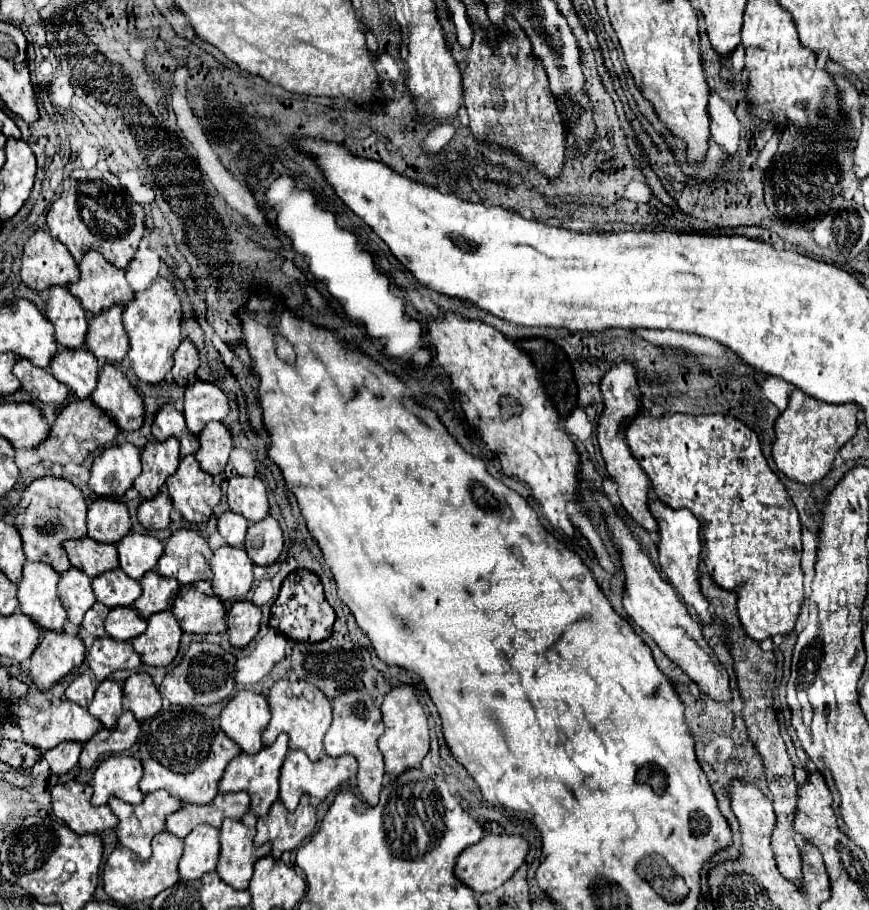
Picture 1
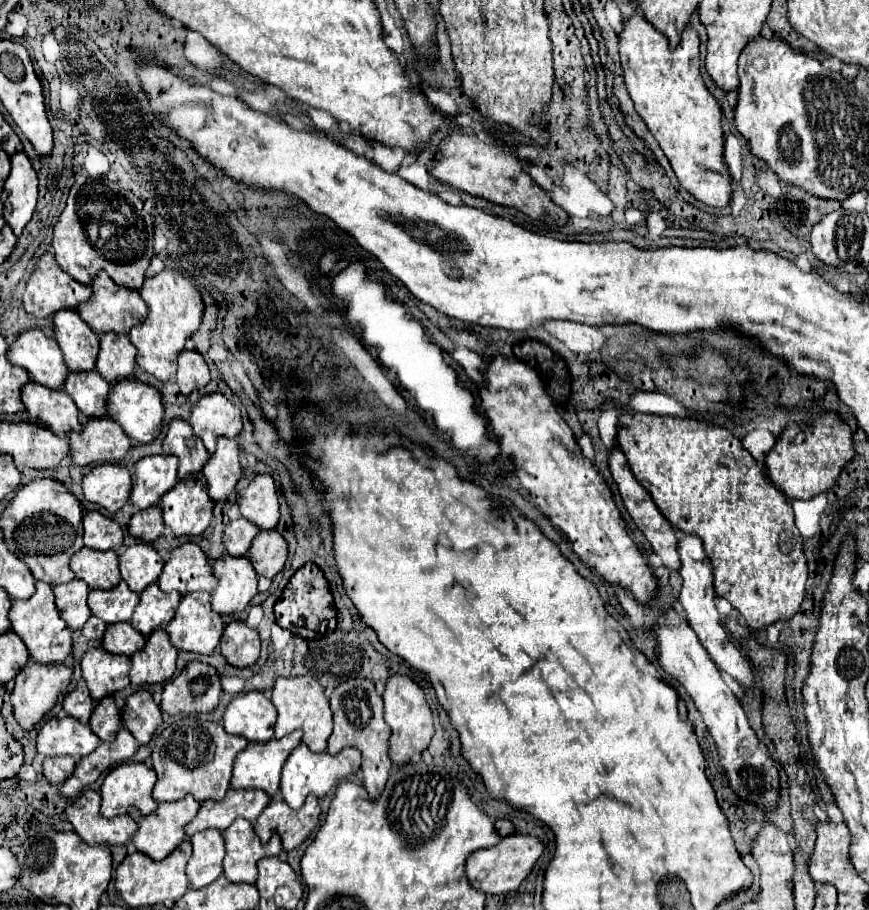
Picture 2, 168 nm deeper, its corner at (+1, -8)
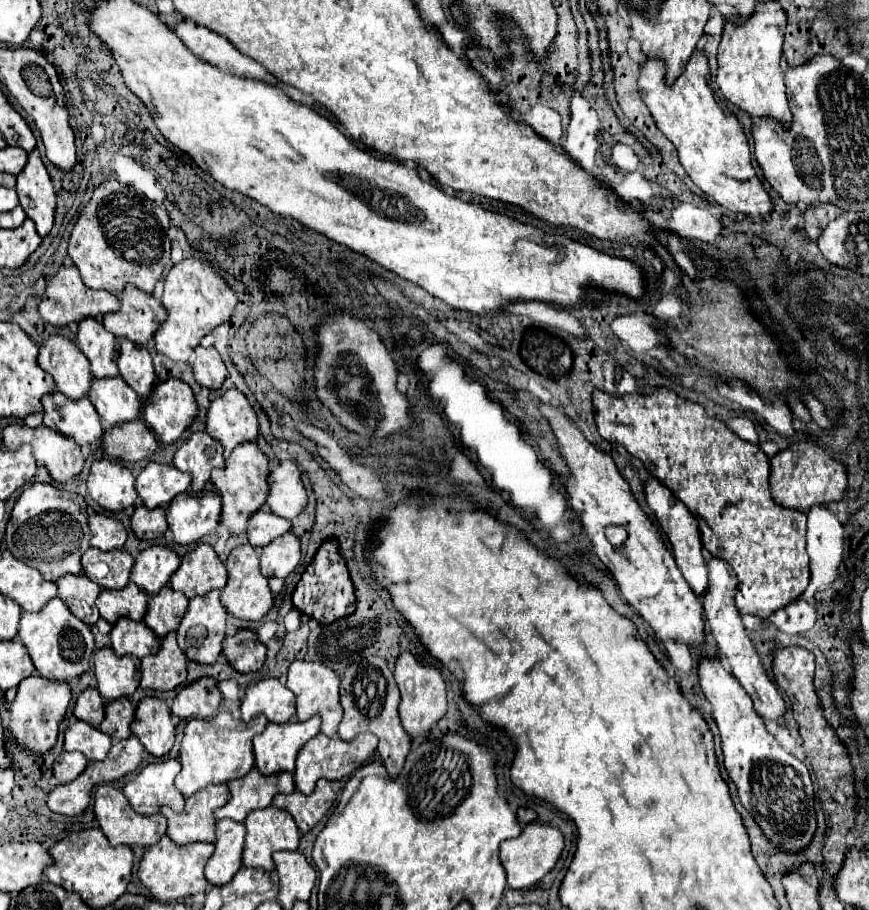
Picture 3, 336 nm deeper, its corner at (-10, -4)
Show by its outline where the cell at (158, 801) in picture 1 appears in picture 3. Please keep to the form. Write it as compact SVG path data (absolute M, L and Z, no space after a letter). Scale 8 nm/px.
M215 784L211 788L201 788L191 798L185 798L183 812L171 812L169 808L159 808L167 818L167 836L177 844L185 846L191 842L213 842L215 840L215 820L213 810L227 802L227 786Z

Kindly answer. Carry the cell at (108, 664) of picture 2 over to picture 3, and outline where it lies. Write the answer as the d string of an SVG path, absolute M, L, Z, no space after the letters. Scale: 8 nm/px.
M105 646L95 652L93 660L97 690L105 700L131 696L139 688L141 676L137 656L117 656L111 646Z

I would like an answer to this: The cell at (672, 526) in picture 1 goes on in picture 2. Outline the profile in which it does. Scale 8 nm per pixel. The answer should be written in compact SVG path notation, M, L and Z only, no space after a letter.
M684 534L678 542L678 552L680 552L680 558L682 558L682 566L680 566L680 576L684 580L684 586L682 586L682 592L680 592L680 604L684 606L686 614L688 614L688 622L692 626L692 630L696 632L696 636L700 638L700 644L708 650L708 654L712 656L712 660L716 662L716 666L720 670L724 670L726 674L730 674L740 686L744 688L754 688L754 676L752 676L752 670L750 670L750 664L748 660L740 654L740 650L730 642L728 638L728 632L722 624L722 618L716 610L716 604L714 604L714 576L712 576L712 564L702 548L702 542L698 540L698 536L690 536L690 534Z

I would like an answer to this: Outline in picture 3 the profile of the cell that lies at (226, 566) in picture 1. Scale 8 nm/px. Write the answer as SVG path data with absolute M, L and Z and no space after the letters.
M249 544L233 548L225 560L225 566L229 572L229 580L227 580L227 586L221 590L221 604L227 608L229 614L233 614L239 620L247 620L247 622L263 620L263 616L273 606L273 594L267 586L267 578L259 570L259 558L255 548Z

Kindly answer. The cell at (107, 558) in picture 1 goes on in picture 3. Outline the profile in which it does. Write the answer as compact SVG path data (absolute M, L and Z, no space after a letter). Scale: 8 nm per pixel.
M89 548L83 558L83 572L95 584L103 588L123 588L129 582L129 574L133 568L133 556L125 550L109 550L103 552L99 548Z

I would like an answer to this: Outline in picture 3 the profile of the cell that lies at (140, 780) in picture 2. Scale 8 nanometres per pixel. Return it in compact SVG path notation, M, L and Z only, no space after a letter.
M175 758L143 766L143 770L123 786L129 806L137 814L155 814L159 806L169 806L173 812L181 812L185 798L173 786L177 774L179 760Z

